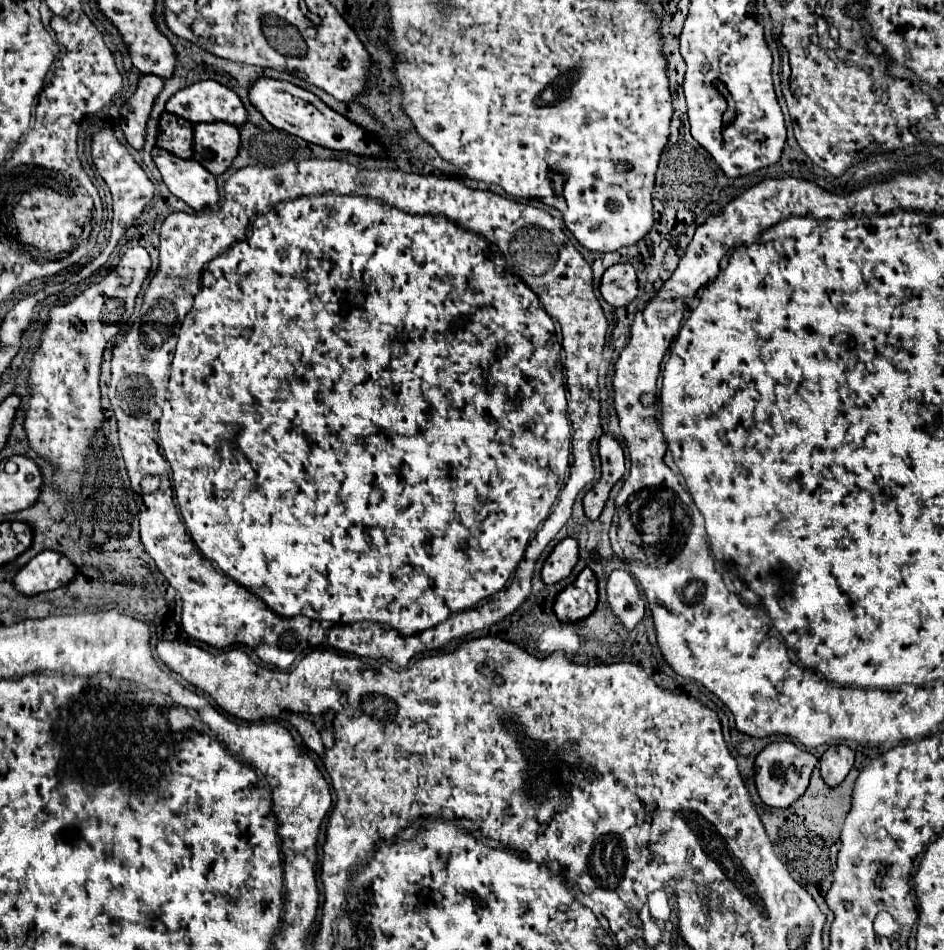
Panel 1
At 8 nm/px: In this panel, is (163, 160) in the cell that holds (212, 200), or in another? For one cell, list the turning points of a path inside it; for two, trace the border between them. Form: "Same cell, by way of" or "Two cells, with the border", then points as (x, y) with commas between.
Same cell, by way of (182, 178)

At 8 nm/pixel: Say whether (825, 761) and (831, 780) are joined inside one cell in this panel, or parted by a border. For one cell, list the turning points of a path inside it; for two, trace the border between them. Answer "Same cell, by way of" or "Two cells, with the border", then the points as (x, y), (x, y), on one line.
Same cell, by way of (835, 774)

